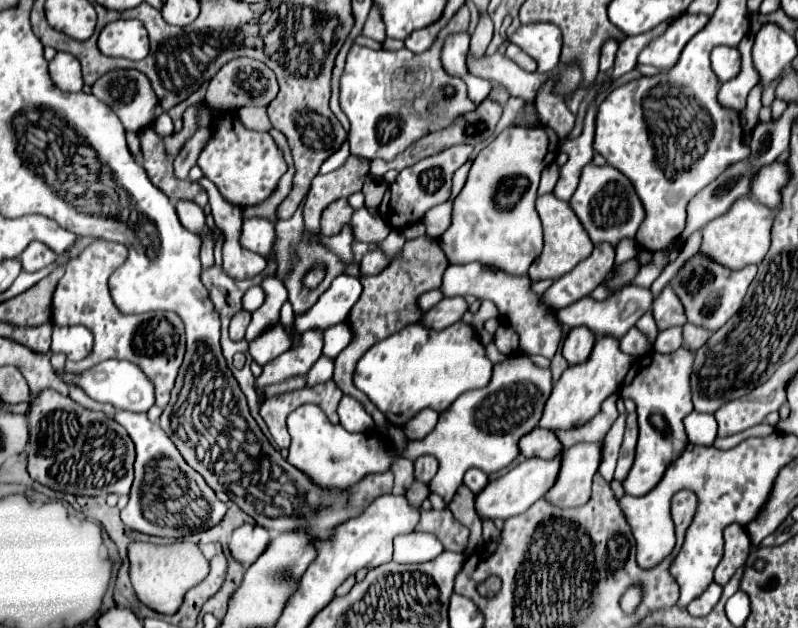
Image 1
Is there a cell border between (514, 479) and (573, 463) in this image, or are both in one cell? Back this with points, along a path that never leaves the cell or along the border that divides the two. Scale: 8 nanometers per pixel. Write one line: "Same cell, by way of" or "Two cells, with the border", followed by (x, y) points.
Two cells, with the border (545, 498), (559, 477), (563, 452)

